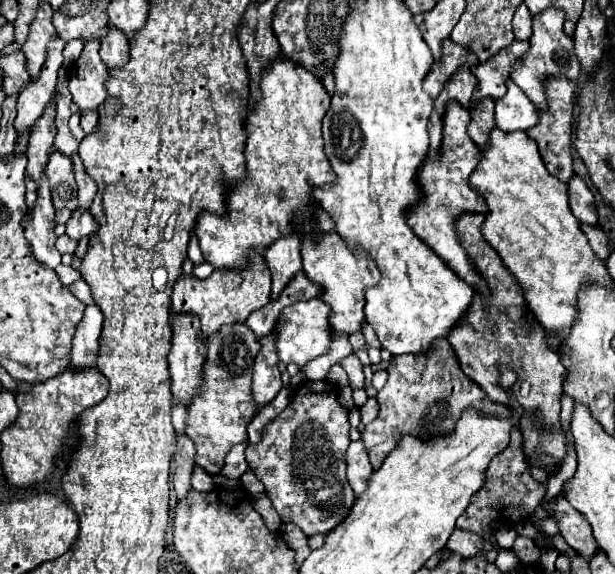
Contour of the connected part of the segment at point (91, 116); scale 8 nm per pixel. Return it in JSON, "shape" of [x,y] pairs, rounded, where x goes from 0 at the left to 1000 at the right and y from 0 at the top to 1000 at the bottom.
{"shape":[[[135,193],[132,197],[132,221],[138,232],[151,232],[158,225],[158,197],[154,193]]]}

